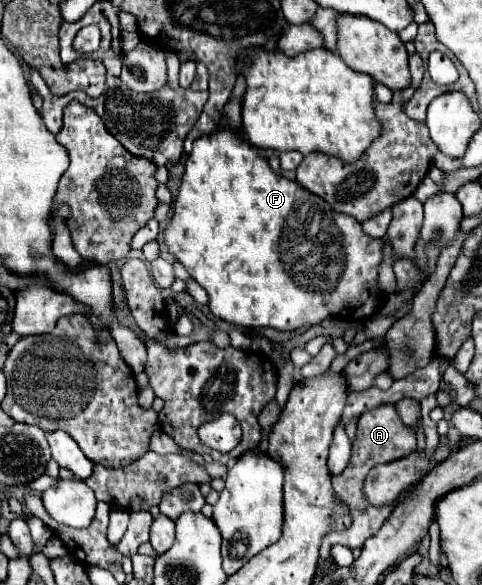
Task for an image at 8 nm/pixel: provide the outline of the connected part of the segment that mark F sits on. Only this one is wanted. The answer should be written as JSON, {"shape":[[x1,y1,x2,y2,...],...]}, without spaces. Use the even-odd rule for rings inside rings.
{"shape":[[223,127,211,135,203,135,193,143,193,151,185,161,185,173,183,181,177,193,177,199,173,203,173,217,163,229,165,233,165,245,167,251,189,271,189,275,207,291,209,297,209,309,215,317,237,325,237,327,247,327,247,329,259,329,259,327,273,327,277,331,297,331,301,327,313,327,319,325,327,317,343,317,343,319,355,319,355,321,367,321,373,317,381,301,385,299,383,291,377,285,377,275,379,275,379,265,383,261,383,245,389,243,393,249,393,261,399,257,407,257,413,261,413,243,417,243,417,231,421,231,421,219,423,219,423,203,417,197,409,197,405,201,400,201,392,207,392,221,388,227,387,233,383,239,371,239,363,233,361,225,355,219,349,219,349,215,335,213,329,203,325,203,321,197,311,195,307,189,303,189,299,183,289,181,279,177,277,173,271,171,269,163,265,157,261,157,259,149,249,145,239,133,233,133,231,129],[321,269,321,275,315,271]]}

